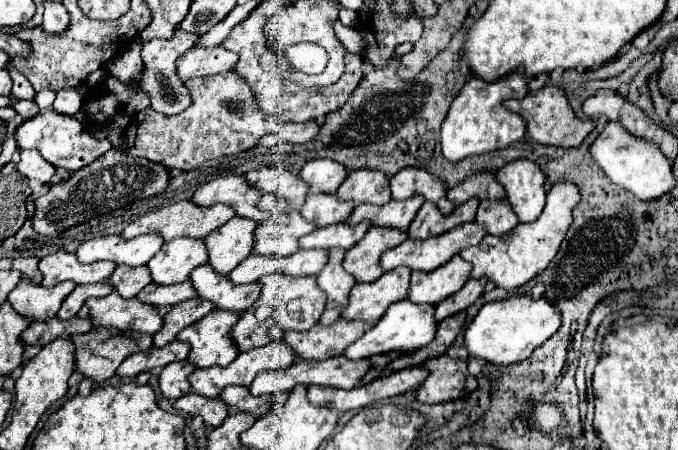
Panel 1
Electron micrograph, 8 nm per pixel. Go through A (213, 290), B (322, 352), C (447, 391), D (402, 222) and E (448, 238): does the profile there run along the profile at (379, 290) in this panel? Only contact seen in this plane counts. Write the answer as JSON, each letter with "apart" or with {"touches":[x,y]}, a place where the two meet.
{"A":"apart","B":{"touches":[356,319]},"C":"apart","D":"apart","E":{"touches":[399,267]}}

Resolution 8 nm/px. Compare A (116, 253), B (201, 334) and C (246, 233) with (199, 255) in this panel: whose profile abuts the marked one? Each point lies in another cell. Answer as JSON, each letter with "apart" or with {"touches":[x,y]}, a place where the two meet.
{"A":{"touches":[156,253]},"B":"apart","C":{"touches":[206,251]}}

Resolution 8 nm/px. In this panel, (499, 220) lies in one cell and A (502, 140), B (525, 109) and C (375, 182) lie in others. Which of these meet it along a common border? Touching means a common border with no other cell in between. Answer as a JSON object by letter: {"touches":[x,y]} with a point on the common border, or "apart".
{"A":"apart","B":"apart","C":"apart"}

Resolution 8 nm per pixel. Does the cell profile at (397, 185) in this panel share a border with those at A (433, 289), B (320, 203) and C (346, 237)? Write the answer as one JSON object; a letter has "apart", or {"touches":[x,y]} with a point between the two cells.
{"A":"apart","B":"apart","C":"apart"}

